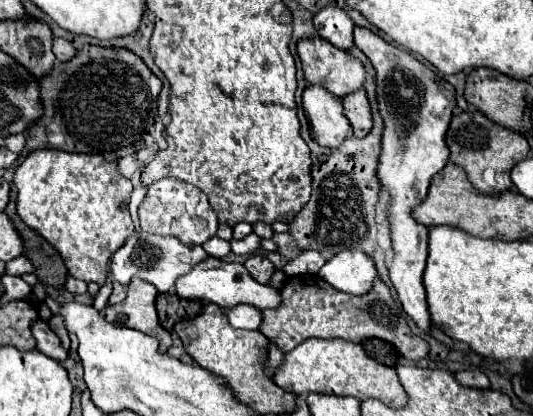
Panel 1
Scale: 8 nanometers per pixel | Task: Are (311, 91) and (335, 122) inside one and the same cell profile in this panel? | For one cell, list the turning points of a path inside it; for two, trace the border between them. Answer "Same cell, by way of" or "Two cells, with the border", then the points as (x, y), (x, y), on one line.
Same cell, by way of (332, 112)

